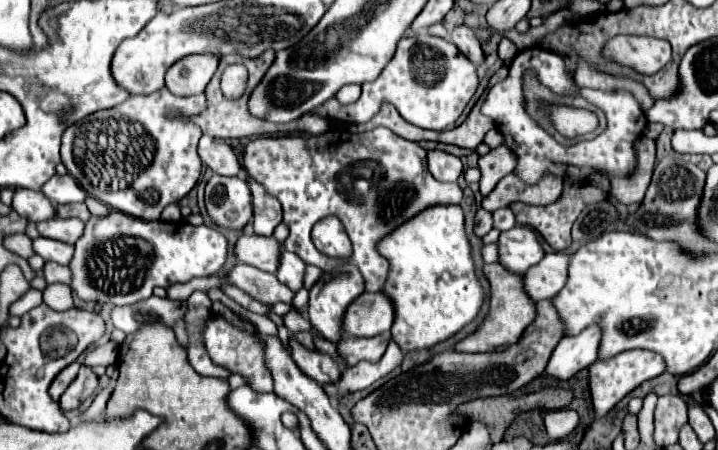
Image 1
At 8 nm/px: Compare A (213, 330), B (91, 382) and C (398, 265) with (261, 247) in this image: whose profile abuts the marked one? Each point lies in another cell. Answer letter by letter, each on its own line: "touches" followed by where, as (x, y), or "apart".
A: apart
B: apart
C: apart

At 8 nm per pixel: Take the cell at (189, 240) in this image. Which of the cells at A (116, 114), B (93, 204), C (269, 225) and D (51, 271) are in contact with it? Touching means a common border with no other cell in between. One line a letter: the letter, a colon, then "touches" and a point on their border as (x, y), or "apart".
A: touches (135, 216)
B: touches (102, 215)
C: apart
D: touches (71, 275)

